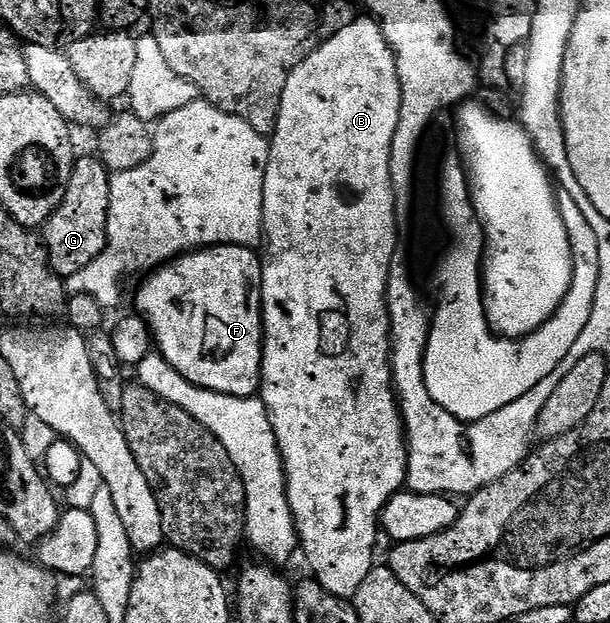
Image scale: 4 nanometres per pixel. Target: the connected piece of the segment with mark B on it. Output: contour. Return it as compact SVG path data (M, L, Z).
M357 17L353 21L353 25L348 25L346 29L341 29L341 33L337 33L328 39L323 39L319 46L315 48L313 54L305 57L305 61L301 61L301 65L297 65L297 69L293 69L293 73L285 85L285 93L281 97L281 109L277 117L275 134L270 136L269 139L271 156L265 169L265 189L263 190L263 237L267 252L262 252L261 255L263 261L263 368L261 369L261 377L259 378L259 390L263 404L267 406L267 416L273 425L275 440L283 458L283 470L287 473L287 500L295 518L295 528L299 534L301 555L307 558L307 563L311 566L310 574L326 591L333 593L338 599L346 599L348 601L354 600L357 589L361 589L361 581L365 581L365 577L370 573L373 564L376 562L375 542L381 539L381 516L385 505L393 496L404 490L407 481L407 432L403 429L403 414L399 411L399 400L395 397L395 384L391 381L391 322L388 319L387 313L387 282L393 273L392 259L394 257L395 247L399 241L399 211L395 202L395 186L393 185L391 170L389 169L389 161L391 160L391 150L393 149L393 133L397 133L397 121L401 113L401 81L397 73L395 54L387 44L385 33L380 29L374 18L366 18Z

